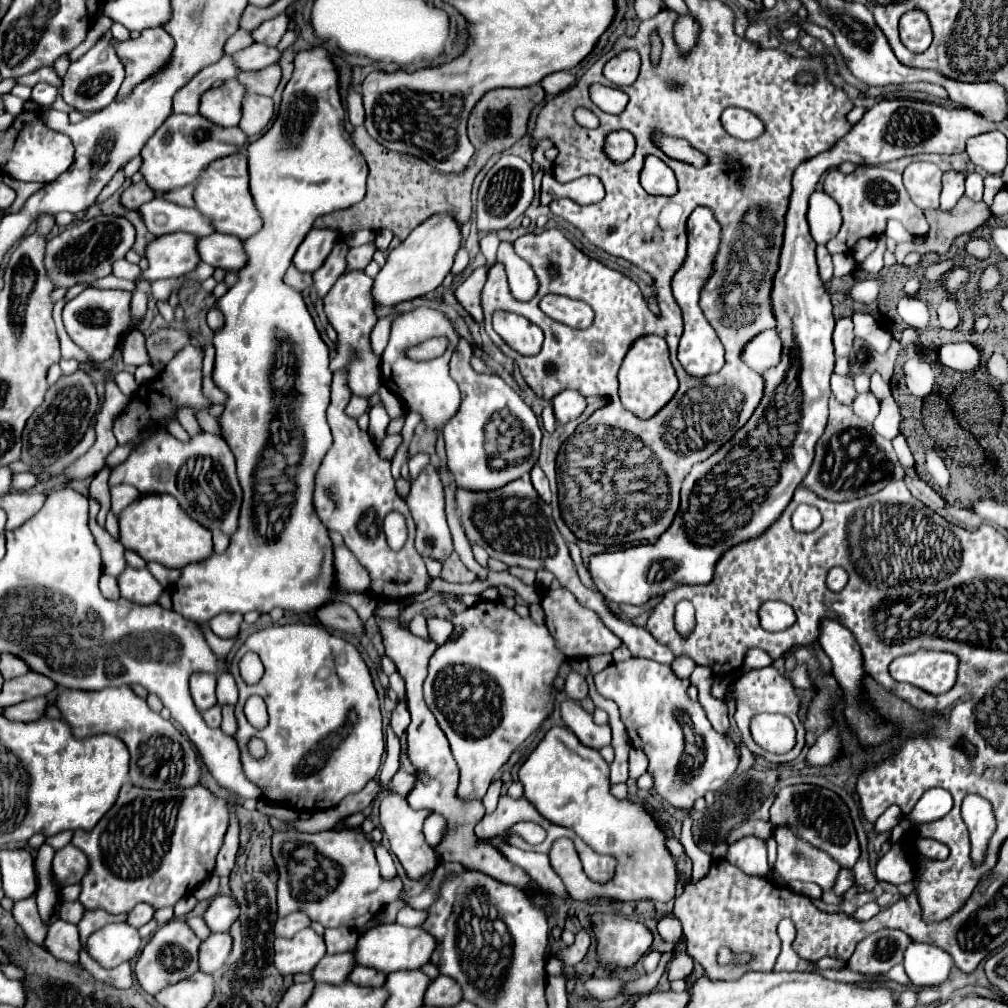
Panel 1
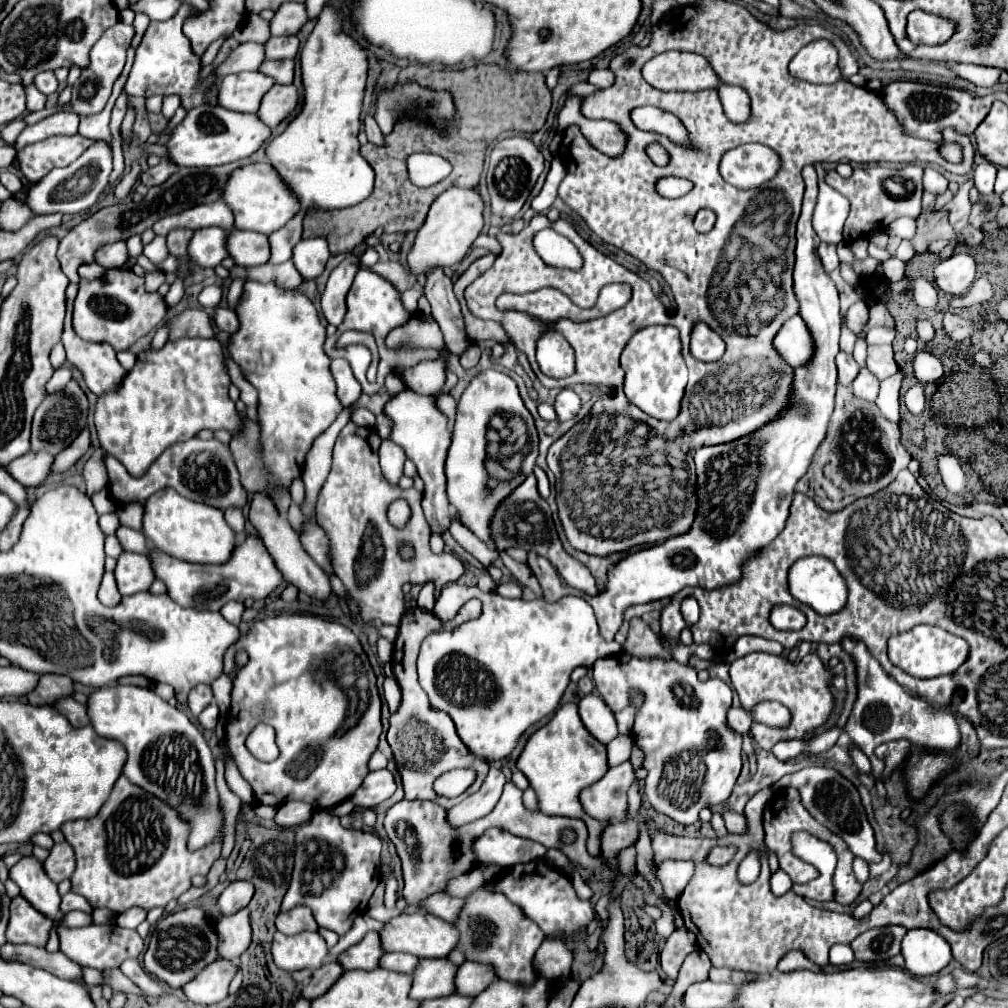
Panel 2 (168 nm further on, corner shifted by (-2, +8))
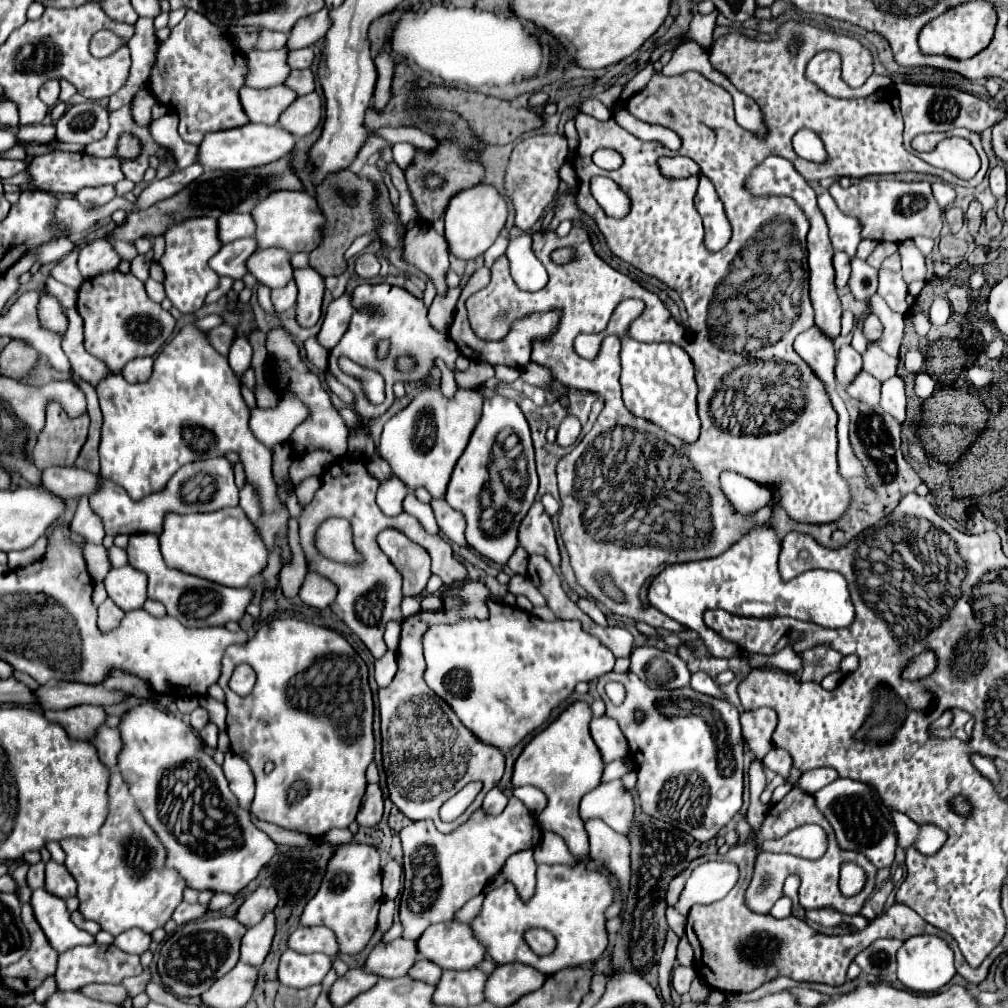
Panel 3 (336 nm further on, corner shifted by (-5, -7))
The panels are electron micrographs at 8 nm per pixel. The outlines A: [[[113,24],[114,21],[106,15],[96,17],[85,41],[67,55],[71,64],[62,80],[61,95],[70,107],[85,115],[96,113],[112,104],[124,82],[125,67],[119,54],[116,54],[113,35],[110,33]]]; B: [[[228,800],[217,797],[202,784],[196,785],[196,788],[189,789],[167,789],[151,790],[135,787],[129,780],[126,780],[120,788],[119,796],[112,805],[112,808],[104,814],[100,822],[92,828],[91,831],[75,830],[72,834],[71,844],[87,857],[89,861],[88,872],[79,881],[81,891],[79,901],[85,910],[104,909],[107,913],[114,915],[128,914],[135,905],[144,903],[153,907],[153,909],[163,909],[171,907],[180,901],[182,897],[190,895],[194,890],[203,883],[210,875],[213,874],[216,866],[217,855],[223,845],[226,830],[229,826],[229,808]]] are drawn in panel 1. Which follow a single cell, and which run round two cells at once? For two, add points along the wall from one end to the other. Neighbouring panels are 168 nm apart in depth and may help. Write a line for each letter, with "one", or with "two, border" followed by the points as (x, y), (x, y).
A: two, border (109, 32), (107, 31), (86, 52), (71, 63)
B: one

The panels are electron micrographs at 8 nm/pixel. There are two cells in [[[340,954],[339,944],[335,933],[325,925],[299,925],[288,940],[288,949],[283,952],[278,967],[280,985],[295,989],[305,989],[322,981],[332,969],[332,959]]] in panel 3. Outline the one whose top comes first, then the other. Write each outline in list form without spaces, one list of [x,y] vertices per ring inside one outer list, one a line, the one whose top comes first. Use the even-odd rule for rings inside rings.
[[[299,925],[289,937],[288,949],[300,954],[322,953],[332,959],[340,954],[335,933],[325,925]]]
[[[287,949],[280,958],[278,978],[280,985],[305,989],[322,981],[332,969],[332,958],[322,953],[300,954]]]

